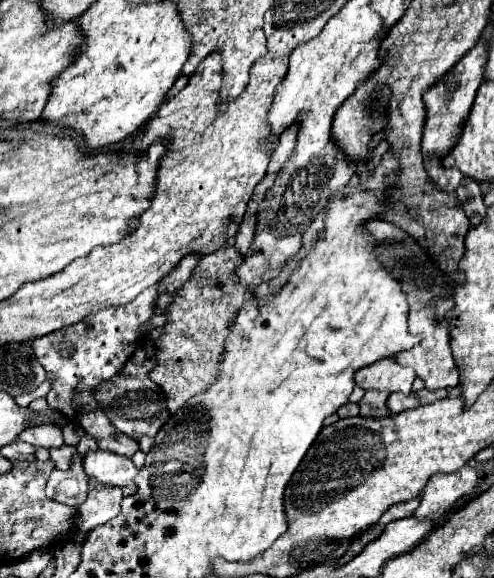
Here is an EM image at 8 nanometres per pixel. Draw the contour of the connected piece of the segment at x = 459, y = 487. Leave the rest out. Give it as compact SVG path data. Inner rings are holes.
M464 467L456 473L436 473L424 487L420 507L414 511L416 519L440 519L462 495L470 493L478 481L478 473L472 467Z

